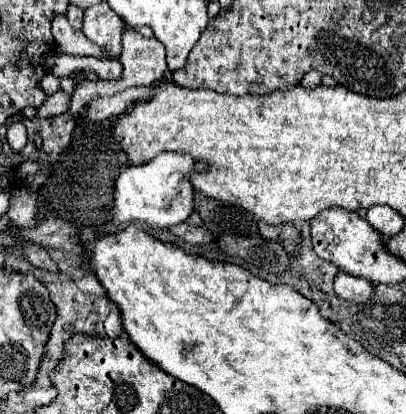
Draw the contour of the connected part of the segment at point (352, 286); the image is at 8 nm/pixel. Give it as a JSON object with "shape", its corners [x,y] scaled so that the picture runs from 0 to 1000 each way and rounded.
{"shape":[[[833,655],[828,674],[823,674],[823,703],[833,717],[842,717],[862,732],[901,732],[911,722],[911,713],[921,708],[921,693],[901,674],[882,674],[872,664]]]}

